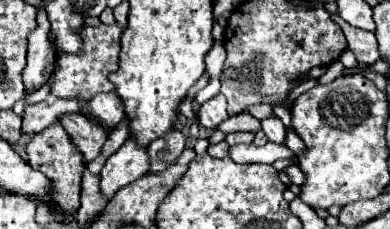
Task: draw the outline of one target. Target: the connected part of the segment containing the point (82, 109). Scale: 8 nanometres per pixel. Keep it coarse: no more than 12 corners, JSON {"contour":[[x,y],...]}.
{"contour":[[119,25],[83,27],[79,53],[57,55],[53,95],[87,103],[115,87]]}

